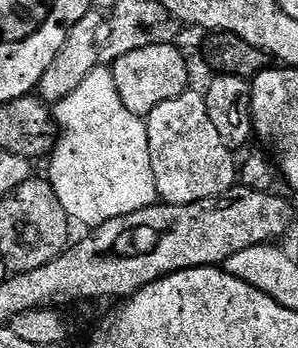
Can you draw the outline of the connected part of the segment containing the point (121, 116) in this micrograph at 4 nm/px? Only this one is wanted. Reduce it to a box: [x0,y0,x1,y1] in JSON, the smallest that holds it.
[49,74,159,228]

